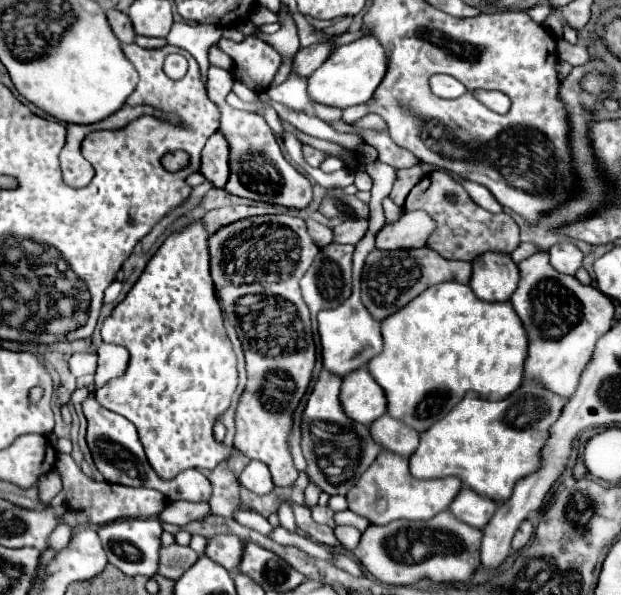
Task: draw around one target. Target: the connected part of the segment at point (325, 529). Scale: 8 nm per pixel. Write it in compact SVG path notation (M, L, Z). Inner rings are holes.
M290 499L290 507L292 507L292 511L294 511L294 517L296 517L298 527L300 527L312 541L324 543L324 545L332 545L332 547L340 547L340 545L336 543L336 537L334 537L334 533L332 533L332 527L316 523L316 521L310 517L310 511L308 511L304 505L294 503L292 499Z

